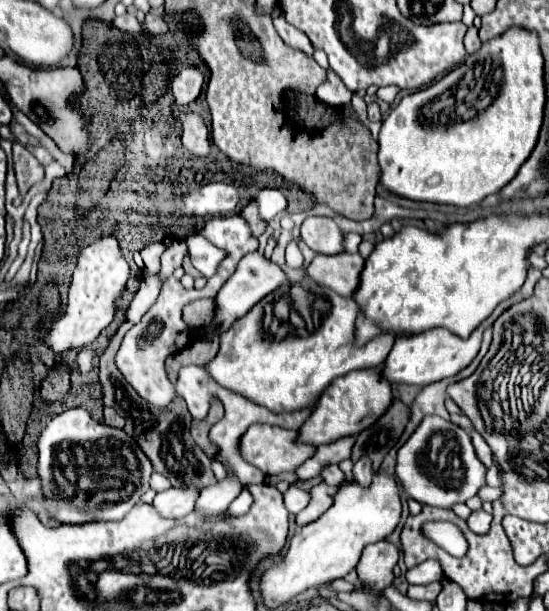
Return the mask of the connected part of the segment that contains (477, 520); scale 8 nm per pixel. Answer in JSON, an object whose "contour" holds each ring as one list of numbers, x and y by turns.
{"contour":[[481,509,481,511,475,511,475,513,471,513,471,517,467,519,467,525,469,525,469,529,471,529,473,533,479,533,479,535,483,535,483,533,487,533,487,531,491,529,492,521,493,515,489,515,489,513,485,513,485,511]]}

